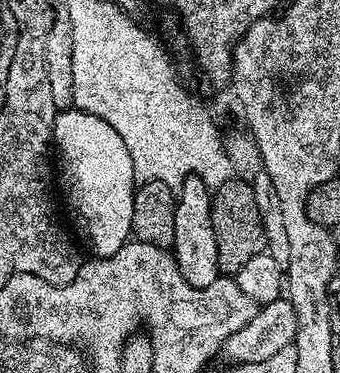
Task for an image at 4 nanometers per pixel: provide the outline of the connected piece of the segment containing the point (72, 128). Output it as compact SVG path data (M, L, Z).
M72 107L56 112L53 149L57 154L57 177L67 188L67 205L76 227L83 232L95 257L113 255L133 237L131 220L137 182L129 147L105 119Z

